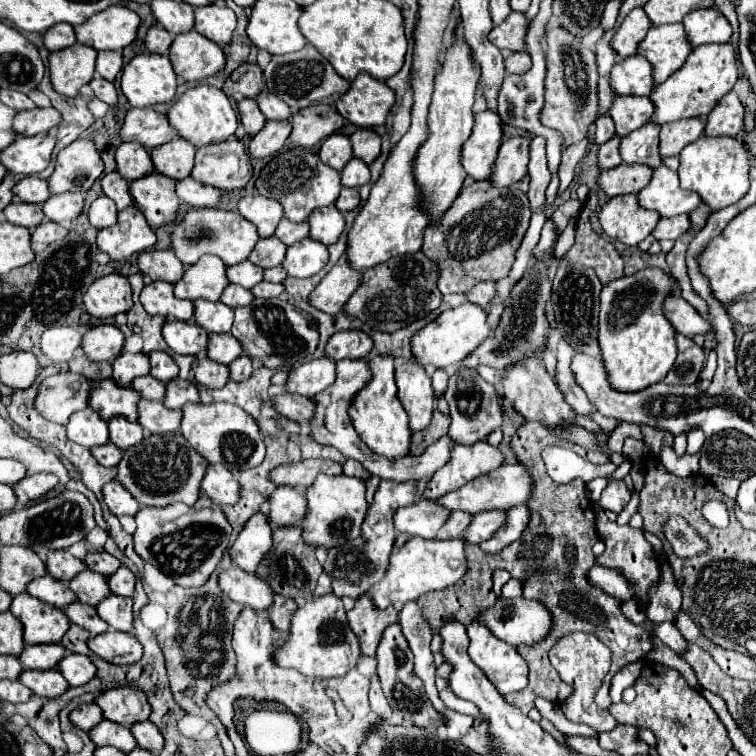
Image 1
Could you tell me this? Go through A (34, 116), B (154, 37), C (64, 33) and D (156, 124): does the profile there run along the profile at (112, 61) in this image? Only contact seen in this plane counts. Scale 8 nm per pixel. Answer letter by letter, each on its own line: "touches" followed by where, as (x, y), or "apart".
A: apart
B: apart
C: apart
D: apart

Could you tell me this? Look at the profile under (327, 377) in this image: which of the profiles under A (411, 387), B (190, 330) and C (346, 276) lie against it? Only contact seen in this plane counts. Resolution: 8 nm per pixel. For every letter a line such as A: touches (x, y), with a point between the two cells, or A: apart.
A: apart
B: apart
C: apart

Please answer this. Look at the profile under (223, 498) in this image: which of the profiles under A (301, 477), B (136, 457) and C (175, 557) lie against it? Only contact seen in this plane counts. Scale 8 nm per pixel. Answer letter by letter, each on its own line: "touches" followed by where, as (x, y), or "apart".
A: apart
B: touches (202, 478)
C: touches (211, 499)

